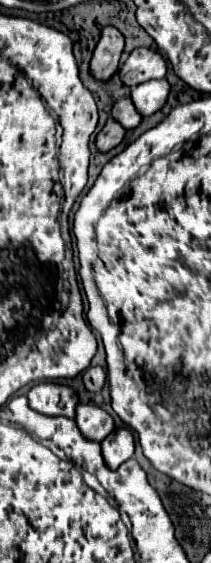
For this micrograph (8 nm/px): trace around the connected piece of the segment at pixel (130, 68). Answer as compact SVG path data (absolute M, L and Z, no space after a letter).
M133 49L125 63L119 69L119 79L127 87L135 87L139 83L151 81L151 79L163 79L165 77L165 59L155 49Z

